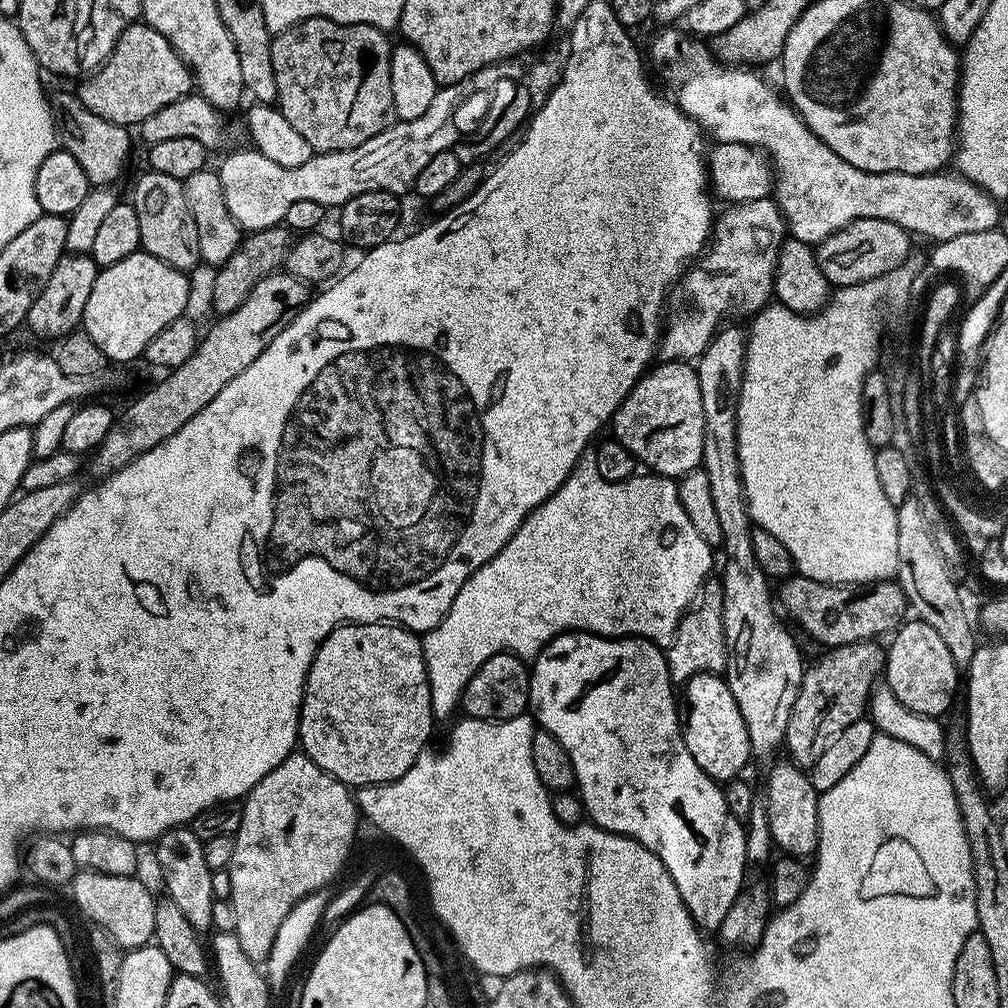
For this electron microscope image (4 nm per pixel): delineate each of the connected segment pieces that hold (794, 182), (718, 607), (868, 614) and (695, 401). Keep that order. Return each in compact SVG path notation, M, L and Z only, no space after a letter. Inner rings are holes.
M664 26L661 27L659 31L660 33L649 42L648 52L646 48L646 56L650 61L650 64L650 59L652 59L653 66L660 71L661 76L672 82L676 90L676 96L674 95L675 103L679 104L682 111L684 111L691 120L696 121L711 139L713 136L713 141L722 144L725 144L726 142L749 144L752 148L761 149L766 153L774 169L774 199L776 205L780 208L780 213L784 216L784 223L787 231L790 233L791 239L801 240L802 242L815 246L819 244L820 241L825 240L830 234L842 230L850 222L854 222L858 218L882 218L886 222L894 222L898 226L902 226L908 233L915 234L917 237L919 237L918 235L925 236L926 239L932 240L931 242L958 238L958 234L974 234L978 230L990 230L1001 223L999 221L1000 208L996 205L999 203L997 203L989 192L983 192L973 180L967 180L965 176L953 174L948 170L930 172L927 176L919 176L918 174L902 174L901 172L867 172L866 170L858 170L858 166L850 166L850 162L846 162L846 158L838 158L838 154L834 154L834 150L830 150L830 146L826 146L822 143L821 140L805 126L804 121L800 119L796 109L792 107L791 103L789 103L779 91L776 93L762 77L755 76L755 74L752 73L755 71L749 70L744 66L729 66L717 60L713 51L709 48L709 45L708 48L704 45L707 43L705 43L703 39L693 38L689 33L681 30L679 27Z
M709 578L704 581L698 599L680 619L678 630L674 634L672 643L667 645L668 673L672 676L673 685L683 686L690 678L703 672L723 673L728 666L728 643L724 633L724 586L719 579Z
M793 574L783 581L779 588L778 604L786 616L788 611L787 619L818 643L825 644L823 647L828 650L839 648L842 644L857 644L863 640L879 641L880 636L887 637L895 633L905 619L904 611L907 613L910 608L899 583L892 580L879 580L876 584L851 588L838 584L823 584Z
M666 360L649 367L638 383L626 394L610 421L611 435L649 473L679 478L687 472L697 471L702 465L702 386L698 386L698 374L691 363L683 360Z

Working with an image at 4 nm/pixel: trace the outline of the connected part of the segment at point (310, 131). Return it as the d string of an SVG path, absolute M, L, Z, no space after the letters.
M321 16L292 24L285 32L273 35L272 61L276 75L278 110L284 115L286 122L290 122L290 126L294 126L294 130L298 130L298 134L302 134L302 138L306 138L306 142L310 142L313 153L341 152L342 150L350 150L354 146L362 146L362 142L370 142L370 138L382 134L382 130L389 128L397 119L394 110L394 93L390 91L390 58L394 44L393 41L388 41L388 36L389 33L385 29L375 28L369 24L336 24L333 20L327 20Z

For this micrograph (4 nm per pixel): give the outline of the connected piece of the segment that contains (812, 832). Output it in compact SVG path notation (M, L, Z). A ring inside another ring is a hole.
M791 762L780 763L773 763L767 769L768 781L764 784L764 792L762 788L763 799L768 801L772 843L783 855L808 858L808 855L811 857L818 848L820 797L814 790L811 775L805 769Z

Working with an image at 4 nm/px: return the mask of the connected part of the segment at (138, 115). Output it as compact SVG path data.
M143 22L128 24L126 30L122 30L122 34L116 39L111 55L101 68L85 77L79 84L81 86L77 87L76 93L80 104L98 117L127 128L138 126L155 111L168 106L170 102L177 101L182 96L189 95L194 86L191 69L185 66L179 54L166 42L166 38L162 38L162 34L158 34L158 30Z

